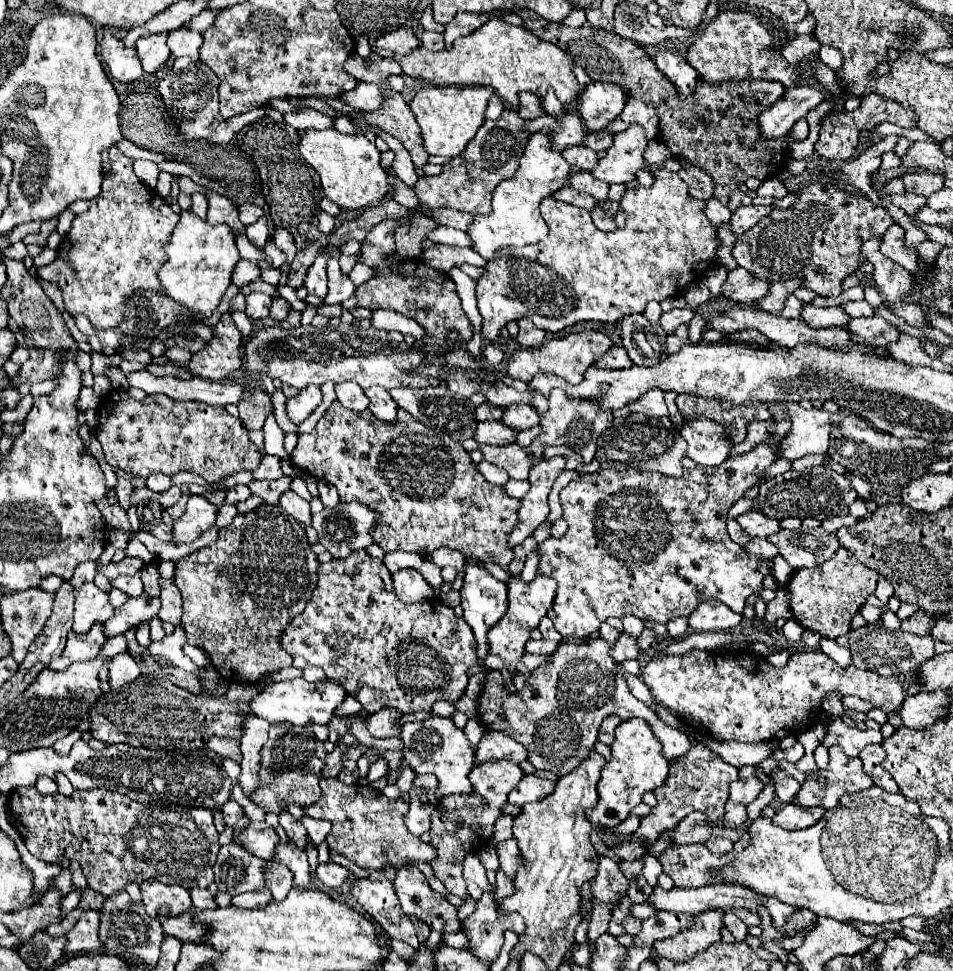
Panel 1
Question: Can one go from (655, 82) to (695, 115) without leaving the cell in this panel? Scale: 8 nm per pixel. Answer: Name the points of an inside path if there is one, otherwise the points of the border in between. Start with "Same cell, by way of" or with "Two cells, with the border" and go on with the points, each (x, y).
Same cell, by way of (674, 102)

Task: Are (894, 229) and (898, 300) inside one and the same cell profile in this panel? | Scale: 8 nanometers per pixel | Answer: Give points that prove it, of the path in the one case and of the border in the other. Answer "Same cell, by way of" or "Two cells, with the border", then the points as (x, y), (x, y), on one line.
Two cells, with the border (881, 237), (881, 252), (887, 258), (897, 262), (897, 264), (903, 265), (903, 268), (906, 268), (912, 275)

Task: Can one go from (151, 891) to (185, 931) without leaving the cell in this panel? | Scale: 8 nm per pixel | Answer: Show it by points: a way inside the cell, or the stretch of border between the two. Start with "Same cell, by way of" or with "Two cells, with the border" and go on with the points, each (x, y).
Two cells, with the border (156, 918), (156, 913), (159, 911), (159, 908), (162, 907), (166, 907), (170, 912), (171, 916), (178, 916), (179, 914), (184, 914), (192, 911)

